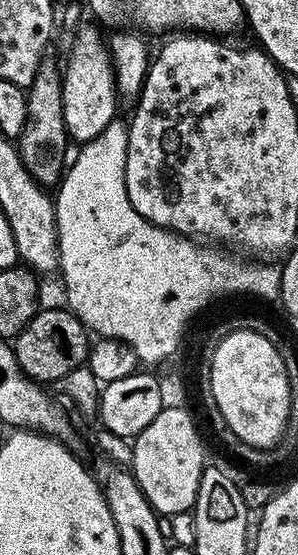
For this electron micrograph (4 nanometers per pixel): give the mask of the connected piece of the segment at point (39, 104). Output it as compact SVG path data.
M44 57L40 61L31 85L26 87L25 93L27 96L25 124L17 139L19 159L40 186L55 188L59 186L65 173L69 135L63 111L63 79L60 67L55 67L53 59Z

